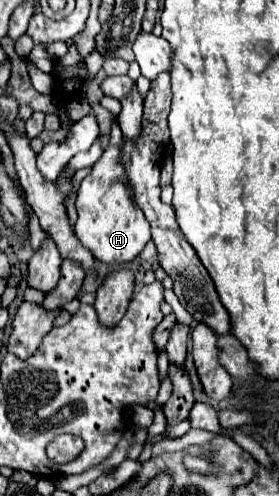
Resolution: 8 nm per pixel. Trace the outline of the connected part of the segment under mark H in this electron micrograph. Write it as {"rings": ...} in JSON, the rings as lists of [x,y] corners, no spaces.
{"rings":[[[117,119],[112,123],[110,143],[104,155],[92,165],[88,177],[82,179],[78,197],[76,197],[76,237],[84,247],[92,251],[92,255],[102,263],[130,263],[134,257],[140,255],[144,245],[150,241],[150,225],[136,207],[132,199],[132,187],[128,183],[126,169],[122,165],[122,131],[118,129]]]}

